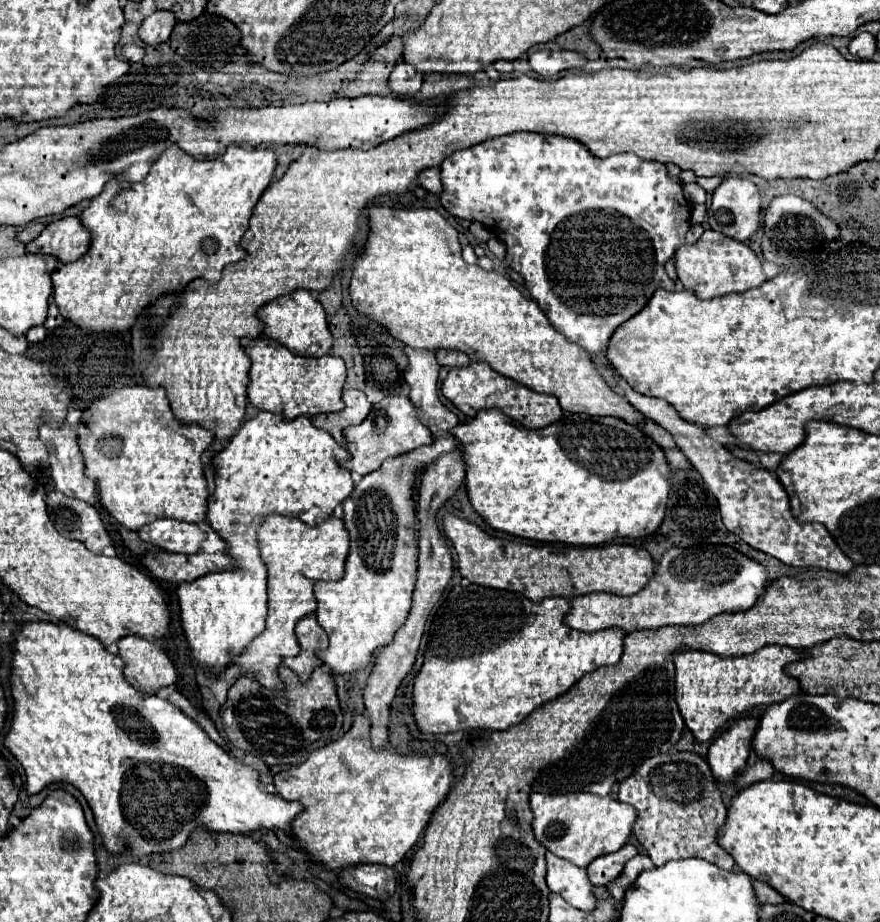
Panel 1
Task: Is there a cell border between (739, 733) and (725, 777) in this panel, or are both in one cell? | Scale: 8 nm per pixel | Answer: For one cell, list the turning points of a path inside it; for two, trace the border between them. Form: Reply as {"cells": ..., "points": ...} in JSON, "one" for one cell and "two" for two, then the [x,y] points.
{"cells":"one","points":[[734,735]]}

